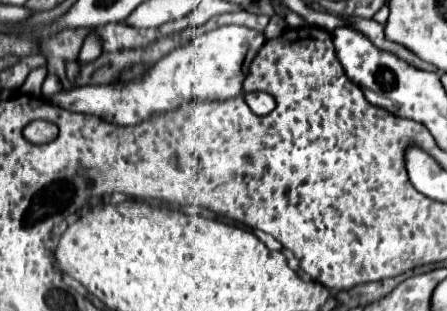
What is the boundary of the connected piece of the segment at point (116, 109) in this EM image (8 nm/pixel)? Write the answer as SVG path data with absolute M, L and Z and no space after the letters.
M221 26L217 30L195 36L189 44L171 50L163 56L143 80L131 84L107 84L107 86L77 86L71 90L61 90L47 98L49 104L65 108L69 112L83 112L101 116L107 122L119 126L133 126L149 118L155 112L167 112L191 98L199 96L205 100L225 100L241 92L241 82L247 74L255 50L263 46L263 32L251 30L247 26Z

